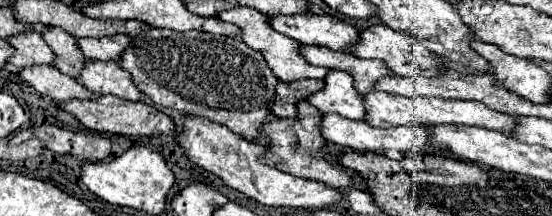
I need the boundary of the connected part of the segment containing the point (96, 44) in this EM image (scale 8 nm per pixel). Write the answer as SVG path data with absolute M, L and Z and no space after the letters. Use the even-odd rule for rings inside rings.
M103 36L103 38L79 38L79 50L91 60L117 60L119 54L129 46L129 36Z

